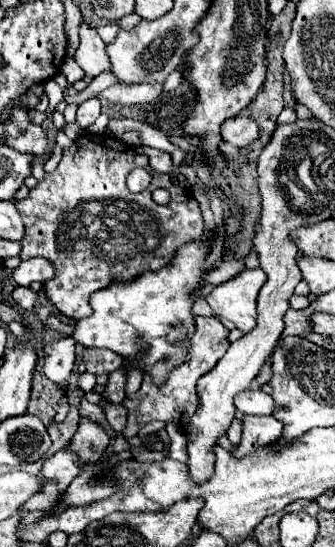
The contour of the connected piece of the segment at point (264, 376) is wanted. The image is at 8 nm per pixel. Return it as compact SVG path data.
M270 358L264 362L264 366L262 366L262 370L258 372L258 376L254 378L254 382L250 382L250 388L252 390L260 390L264 384L268 384L270 382L270 378L272 378L272 370L270 370Z

